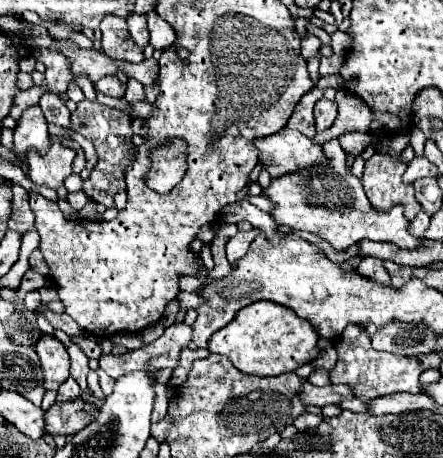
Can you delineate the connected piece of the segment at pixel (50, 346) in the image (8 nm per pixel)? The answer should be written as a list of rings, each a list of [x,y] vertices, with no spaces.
[[[41,335],[35,351],[43,367],[45,389],[59,389],[59,385],[69,377],[69,353],[67,347],[55,335]]]

